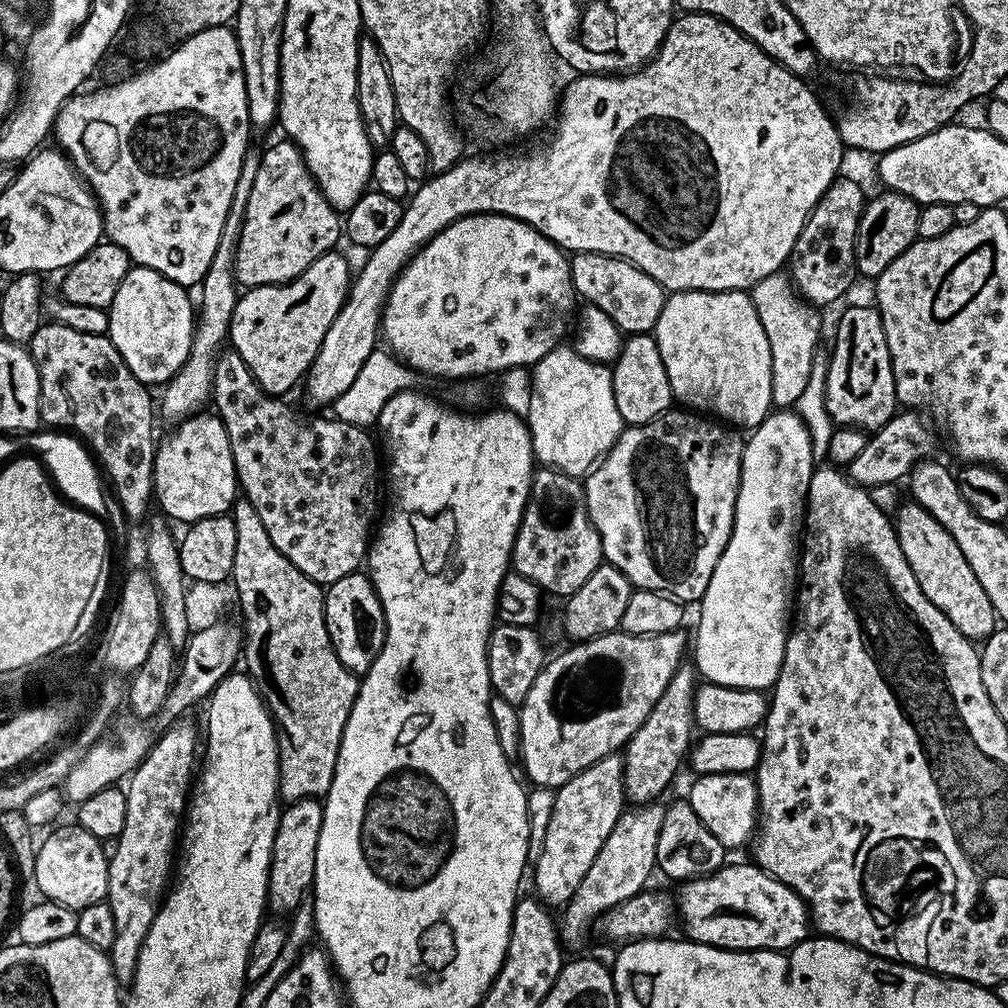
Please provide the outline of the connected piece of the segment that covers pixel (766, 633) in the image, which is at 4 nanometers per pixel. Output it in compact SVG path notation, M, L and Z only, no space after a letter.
M773 411L758 427L751 429L742 454L742 478L730 542L726 542L726 550L722 550L722 558L714 566L710 586L706 586L706 594L698 602L700 621L696 624L696 636L694 632L694 667L709 684L757 690L768 690L775 685L790 631L790 609L798 588L798 545L802 540L813 471L810 430L795 411Z

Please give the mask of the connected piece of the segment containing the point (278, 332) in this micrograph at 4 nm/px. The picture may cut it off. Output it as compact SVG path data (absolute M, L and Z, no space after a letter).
M333 250L322 254L301 276L295 276L287 284L249 288L237 299L232 324L228 328L230 344L244 359L246 366L252 371L257 382L263 386L265 392L269 394L288 392L296 383L297 387L305 379L308 368L322 346L322 338L326 338L326 330L330 330L330 322L334 322L338 310L348 296L349 287L348 260L340 250Z

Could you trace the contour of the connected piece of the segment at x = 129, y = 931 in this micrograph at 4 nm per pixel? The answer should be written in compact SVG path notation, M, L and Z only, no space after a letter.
M180 718L167 727L161 736L159 733L155 737L151 750L127 781L126 826L122 826L114 858L108 861L106 899L110 910L114 910L115 923L110 959L117 981L124 986L132 983L140 947L146 942L146 934L162 907L170 884L168 871L174 868L172 851L175 848L177 851L182 817L190 800L190 785L194 780L192 767L198 764L195 726L188 718Z

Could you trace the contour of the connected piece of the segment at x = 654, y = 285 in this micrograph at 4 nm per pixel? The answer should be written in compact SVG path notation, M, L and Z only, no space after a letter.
M578 252L570 260L570 278L572 289L585 305L598 307L615 322L621 333L648 334L653 331L662 314L662 306L666 299L666 290L650 274L646 274L638 266L634 266L621 256L607 256L601 252Z

